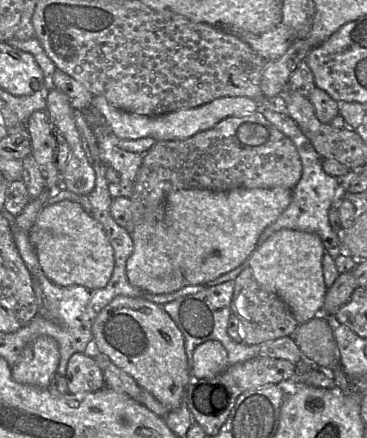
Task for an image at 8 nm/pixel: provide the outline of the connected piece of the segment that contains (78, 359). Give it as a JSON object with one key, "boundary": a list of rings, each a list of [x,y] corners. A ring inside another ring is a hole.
{"boundary":[[[74,353],[64,376],[72,394],[96,392],[105,387],[103,372],[95,360],[85,353]]]}

